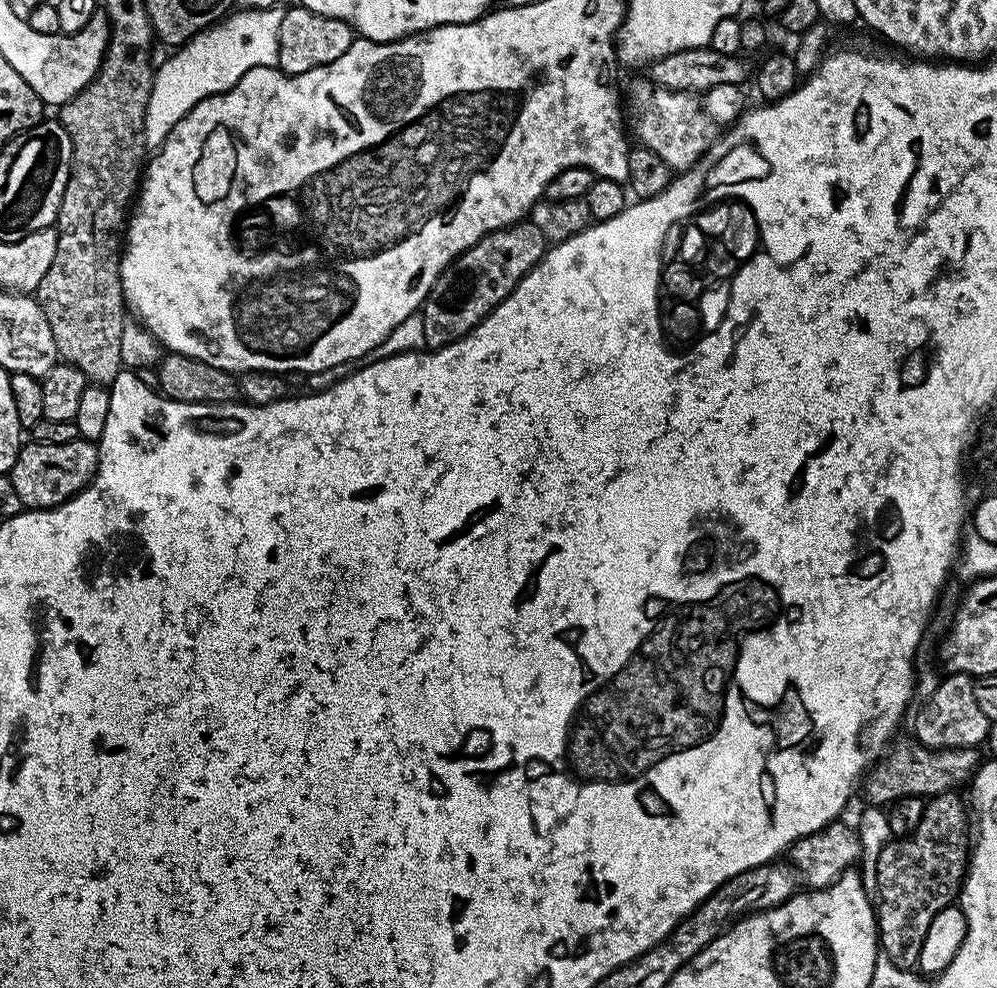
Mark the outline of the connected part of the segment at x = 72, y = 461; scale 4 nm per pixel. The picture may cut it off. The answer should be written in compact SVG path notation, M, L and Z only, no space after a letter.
M71 440L65 444L37 444L28 442L21 447L14 462L10 479L25 509L56 508L84 491L96 476L100 449L90 440Z

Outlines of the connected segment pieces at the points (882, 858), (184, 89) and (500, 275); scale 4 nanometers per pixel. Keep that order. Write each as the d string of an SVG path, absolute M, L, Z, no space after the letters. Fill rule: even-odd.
M950 791L931 797L925 803L918 830L899 843L887 844L878 855L877 941L900 969L912 970L919 965L930 923L941 910L953 905L964 882L970 855L970 816L965 801L963 804L956 796Z
M253 8L238 10L219 26L206 28L192 37L164 65L155 69L150 90L150 102L146 106L144 143L155 150L174 130L177 122L200 100L219 92L230 90L246 74L255 68L279 65L280 31L284 8Z
M521 222L486 234L477 244L467 248L461 256L457 256L447 268L442 270L442 274L434 282L430 294L422 305L422 322L428 324L427 347L432 350L444 348L450 341L461 340L465 334L473 332L515 290L520 279L540 262L545 251L546 242L538 231L538 226L534 226L531 222ZM444 327L452 328L448 336L440 332L440 328Z

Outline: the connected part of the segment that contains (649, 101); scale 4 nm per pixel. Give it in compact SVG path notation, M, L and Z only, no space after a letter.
M651 79L636 80L626 88L626 124L631 135L637 136L639 143L645 148L654 150L662 162L666 162L673 170L683 170L692 167L711 149L718 136L717 125L704 113L701 101L690 92L675 92L669 88L664 88L660 84L652 83Z

